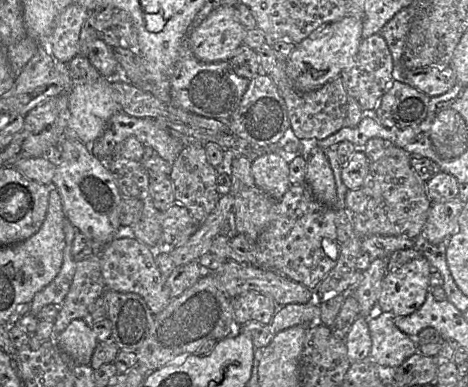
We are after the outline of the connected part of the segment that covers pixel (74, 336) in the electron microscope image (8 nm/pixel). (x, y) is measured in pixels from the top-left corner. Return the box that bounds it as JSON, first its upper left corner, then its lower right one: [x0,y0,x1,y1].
[56,319,97,365]

